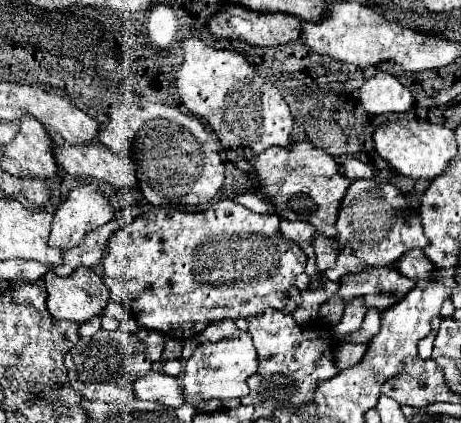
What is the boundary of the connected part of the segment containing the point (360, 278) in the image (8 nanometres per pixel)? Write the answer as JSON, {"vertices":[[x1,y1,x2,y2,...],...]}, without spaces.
{"vertices":[[368,267,362,275,348,273,340,279,342,283,358,283,358,297,364,299,368,309,376,307,380,313,402,301,402,297,416,287,414,279,404,277,394,267]]}

